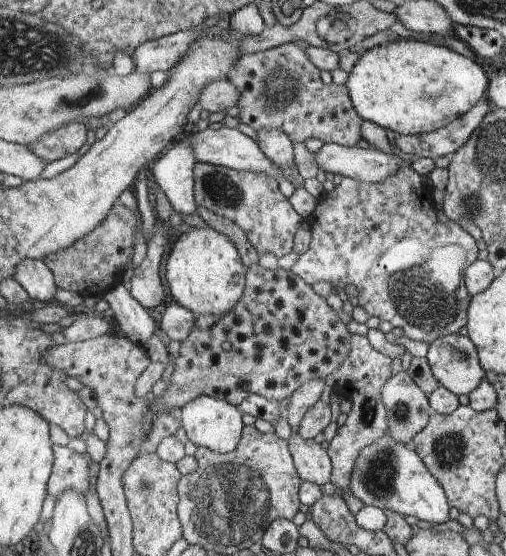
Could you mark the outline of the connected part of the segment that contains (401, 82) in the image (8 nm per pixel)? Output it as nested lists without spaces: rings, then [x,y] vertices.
[[[401,37],[364,50],[346,86],[364,120],[402,135],[420,135],[450,125],[487,91],[486,77],[472,59],[432,41]]]

